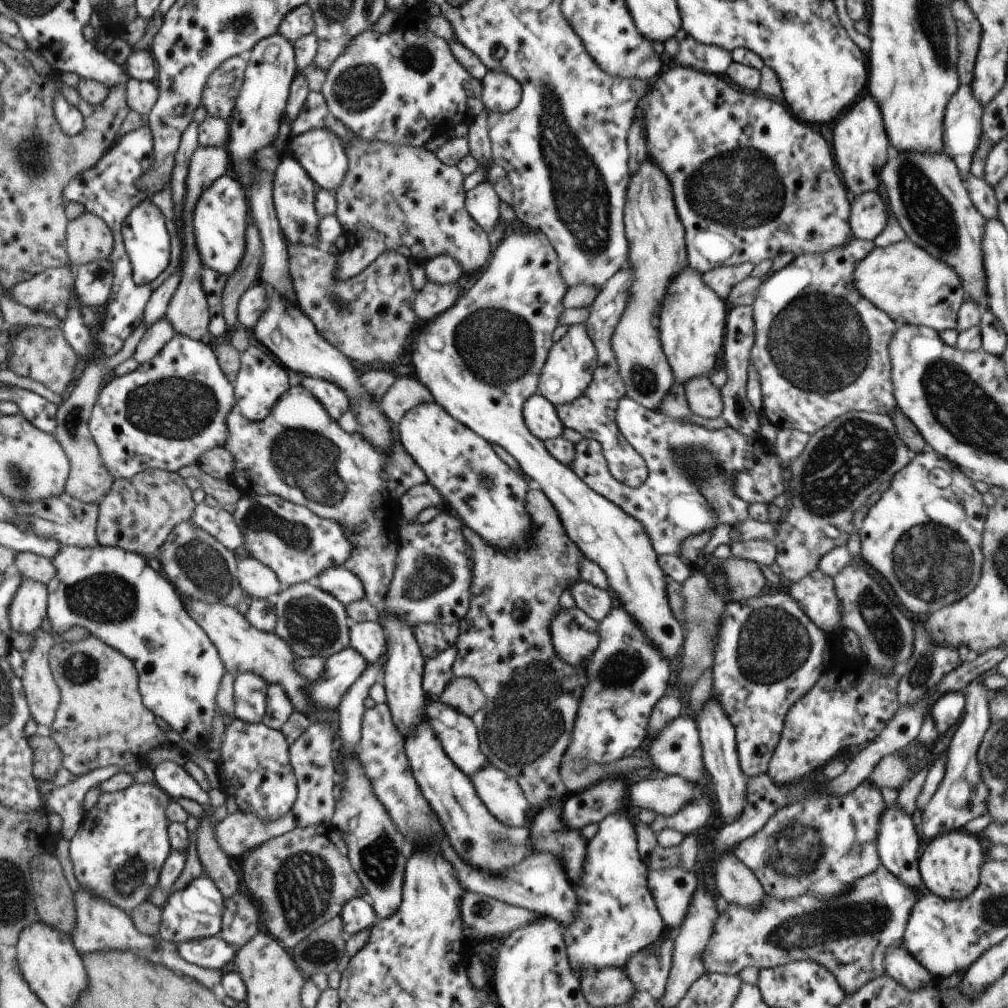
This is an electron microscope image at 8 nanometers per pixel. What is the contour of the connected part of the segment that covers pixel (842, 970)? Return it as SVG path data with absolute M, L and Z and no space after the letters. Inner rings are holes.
M881 864L874 872L856 880L852 890L838 894L833 900L832 898L820 900L810 894L780 901L764 894L762 904L754 906L752 910L748 906L738 906L736 902L730 902L726 912L716 921L714 934L708 940L708 946L702 954L702 962L706 966L706 973L738 975L746 966L754 966L760 971L764 968L776 968L789 962L814 960L832 973L846 994L854 994L866 982L886 974L886 968L884 968L886 952L888 948L903 946L902 938L906 932L906 924L918 894L920 892L916 890L912 892L910 886L906 886Z

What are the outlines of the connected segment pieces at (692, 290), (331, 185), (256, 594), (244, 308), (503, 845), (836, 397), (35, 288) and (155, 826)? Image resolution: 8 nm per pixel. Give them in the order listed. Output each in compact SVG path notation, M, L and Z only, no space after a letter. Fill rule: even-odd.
M690 266L672 278L663 300L657 324L659 341L676 378L674 382L684 386L692 378L708 375L720 362L729 307Z
M316 128L294 136L288 151L306 170L317 188L338 191L346 177L349 159L345 146L331 131Z
M249 555L238 561L239 584L254 599L275 599L283 589L277 575L268 566Z
M258 282L256 285L248 288L240 298L237 307L238 322L251 331L255 328L260 316L264 314L264 310L268 308L268 302L264 284Z
M426 715L422 716L416 730L412 730L406 736L404 750L424 798L438 814L452 846L456 846L456 852L466 862L480 868L504 870L508 866L518 864L524 858L524 846L528 848L529 825L506 826L496 818L492 818L492 814L488 812L488 808L482 804L482 800L474 790L470 777L462 774L442 750L440 739L436 738L430 722L426 720Z
M854 237L846 246L834 248L824 252L824 254L803 254L795 256L788 266L782 270L771 272L764 282L758 286L756 300L753 306L753 319L755 328L755 340L751 350L751 362L756 368L758 378L760 378L760 388L762 392L761 412L766 415L771 423L778 429L798 429L806 434L814 434L820 428L824 428L829 422L838 418L841 414L851 411L862 411L865 413L890 415L897 408L896 398L894 396L894 384L892 384L892 360L888 352L888 343L892 340L892 334L896 334L898 325L888 314L876 308L864 295L860 294L857 288L854 288L854 279L852 274L856 266L872 252L876 246L873 241L864 241Z
M70 266L52 267L44 270L44 273L36 274L28 281L20 282L11 289L7 290L7 294L11 300L24 305L32 310L44 311L47 313L54 313L62 322L66 319L67 304L69 300L70 288L75 282L75 271Z
M154 782L133 783L121 791L101 792L98 802L90 811L83 814L79 828L70 841L70 860L74 866L76 880L84 890L92 890L92 894L100 894L100 898L108 898L108 902L120 906L120 910L132 913L150 896L150 892L158 884L158 876L171 856L172 848L167 818L167 806L172 801L161 787Z

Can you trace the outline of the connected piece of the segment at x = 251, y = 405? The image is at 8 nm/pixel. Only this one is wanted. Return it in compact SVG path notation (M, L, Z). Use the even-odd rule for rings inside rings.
M250 344L248 350L241 354L241 368L233 384L235 398L238 400L236 409L242 413L243 418L251 422L264 421L290 388L286 370L277 360L272 360L264 350L254 344Z

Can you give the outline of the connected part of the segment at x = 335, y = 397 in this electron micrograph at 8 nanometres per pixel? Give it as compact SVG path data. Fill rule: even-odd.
M305 377L300 384L320 402L320 405L334 421L337 422L347 412L349 408L347 395L333 383Z

